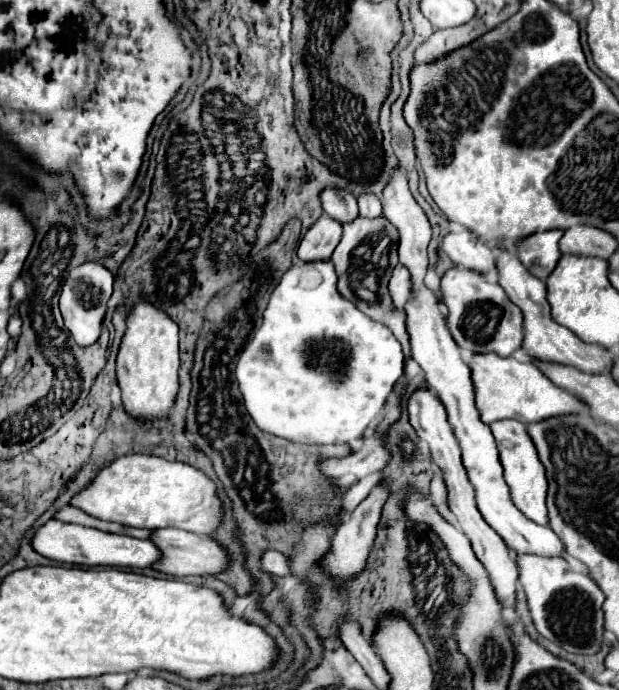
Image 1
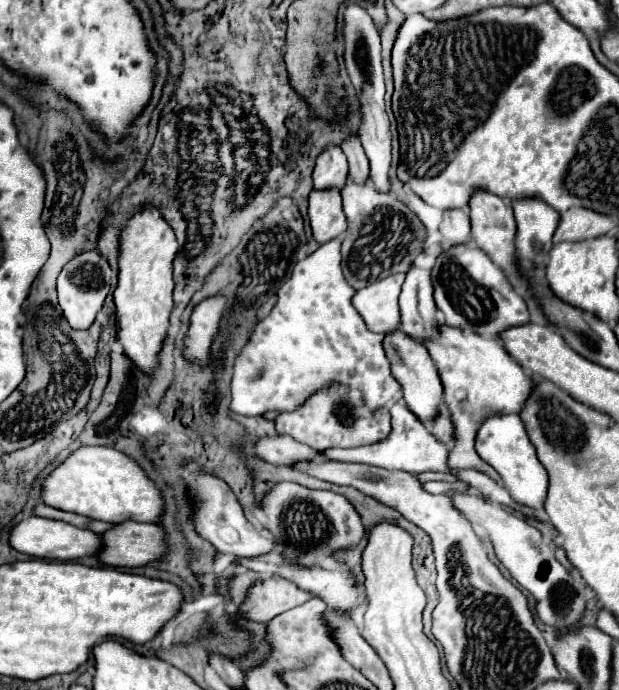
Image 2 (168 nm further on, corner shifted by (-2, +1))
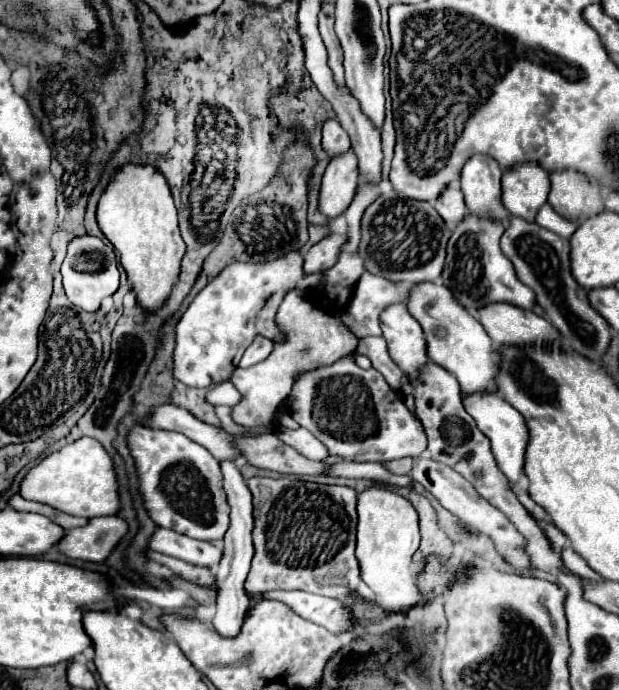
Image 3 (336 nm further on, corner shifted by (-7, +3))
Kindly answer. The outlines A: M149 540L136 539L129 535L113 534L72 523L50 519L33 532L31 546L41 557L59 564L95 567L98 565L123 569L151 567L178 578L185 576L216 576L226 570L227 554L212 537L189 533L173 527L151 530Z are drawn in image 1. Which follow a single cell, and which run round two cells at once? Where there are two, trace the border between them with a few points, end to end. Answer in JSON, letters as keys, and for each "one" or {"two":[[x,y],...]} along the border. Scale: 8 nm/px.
{"A":{"two":[[148,540],[160,554],[159,559],[149,566]]}}

